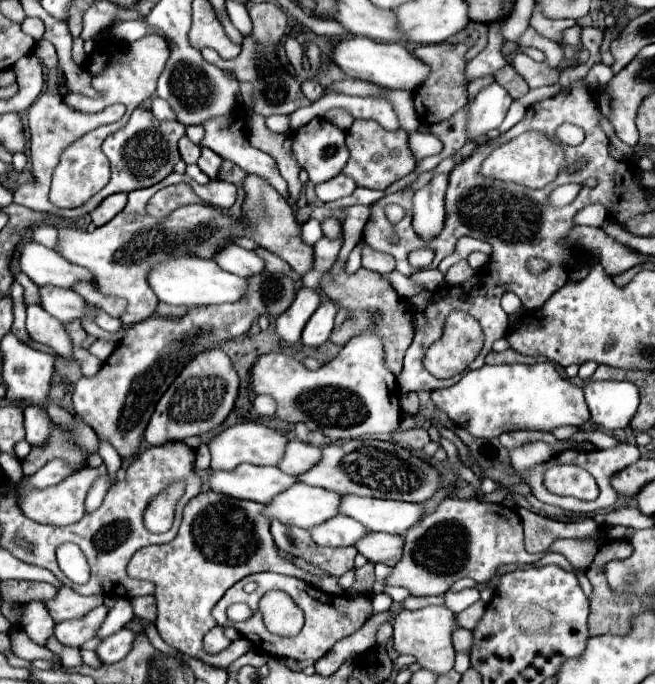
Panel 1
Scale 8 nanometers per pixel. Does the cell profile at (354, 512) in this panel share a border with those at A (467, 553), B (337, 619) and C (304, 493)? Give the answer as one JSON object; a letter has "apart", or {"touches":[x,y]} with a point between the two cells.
{"A":{"touches":[414,525]},"B":"apart","C":{"touches":[338,504]}}

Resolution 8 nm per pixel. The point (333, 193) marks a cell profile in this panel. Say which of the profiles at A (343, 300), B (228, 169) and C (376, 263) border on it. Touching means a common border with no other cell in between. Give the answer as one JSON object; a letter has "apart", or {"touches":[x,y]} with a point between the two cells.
{"A":"apart","B":"apart","C":"apart"}

